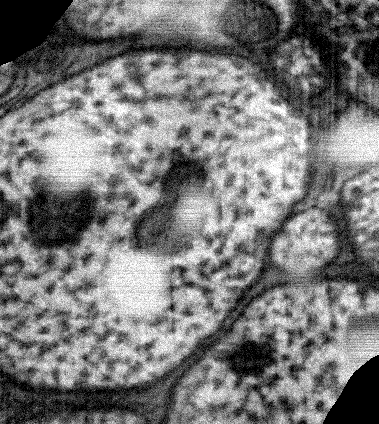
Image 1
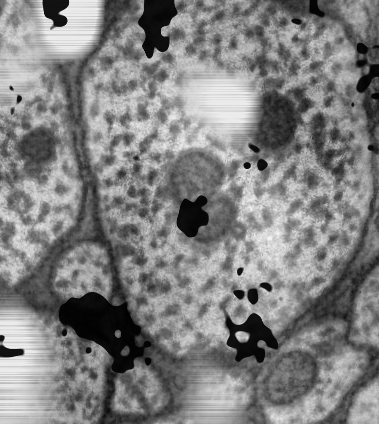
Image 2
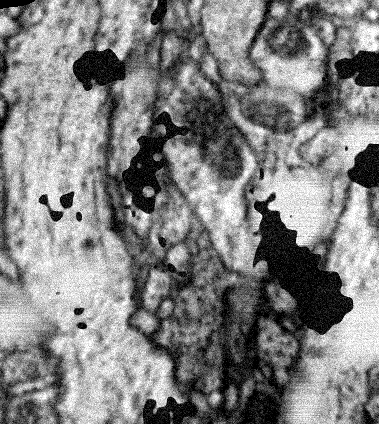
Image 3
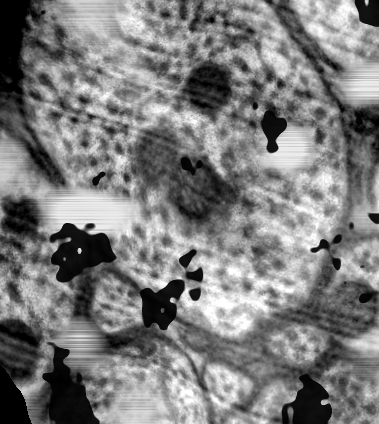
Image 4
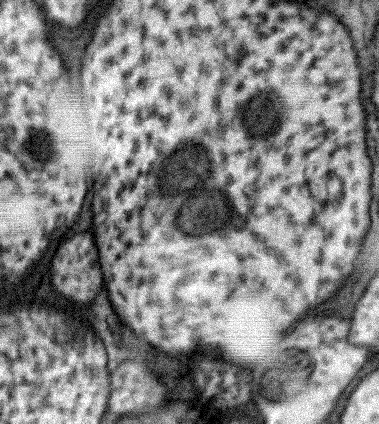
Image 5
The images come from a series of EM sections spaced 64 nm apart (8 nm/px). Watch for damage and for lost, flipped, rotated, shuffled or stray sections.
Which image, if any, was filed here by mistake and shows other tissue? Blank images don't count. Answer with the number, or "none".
3

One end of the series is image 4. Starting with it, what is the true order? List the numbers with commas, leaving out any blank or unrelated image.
4, 5, 2, 1

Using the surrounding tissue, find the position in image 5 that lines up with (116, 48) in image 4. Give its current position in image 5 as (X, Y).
(203, 18)

